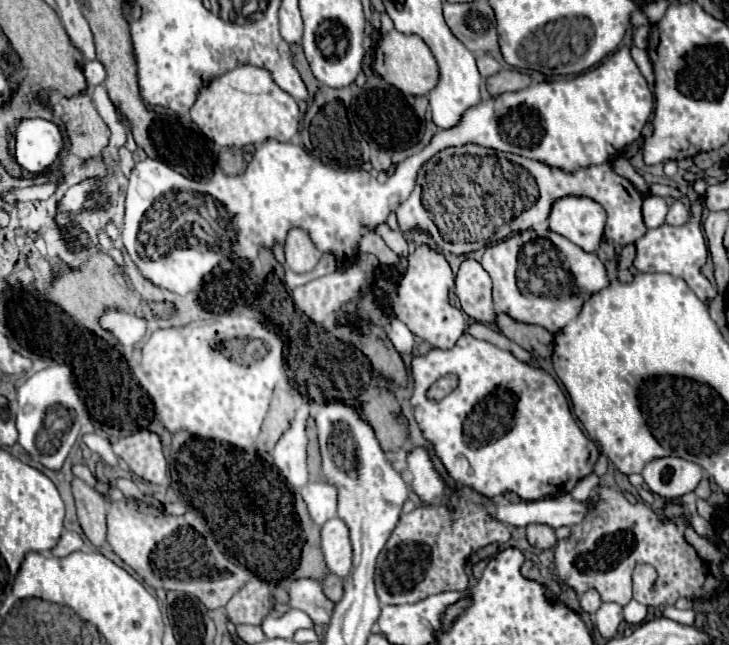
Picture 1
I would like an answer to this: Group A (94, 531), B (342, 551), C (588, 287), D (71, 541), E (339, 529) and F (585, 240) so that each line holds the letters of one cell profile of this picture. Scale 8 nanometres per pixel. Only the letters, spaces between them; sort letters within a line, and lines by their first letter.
A
B E
C
D
F

